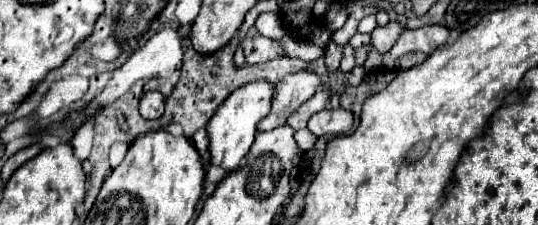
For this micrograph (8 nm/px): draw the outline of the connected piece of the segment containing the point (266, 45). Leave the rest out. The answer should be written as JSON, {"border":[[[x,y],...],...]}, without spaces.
{"border":[[[257,35],[255,39],[245,37],[241,39],[239,45],[243,47],[247,63],[265,63],[269,59],[277,59],[279,55],[285,55],[285,51],[279,47],[277,41],[263,35]]]}

